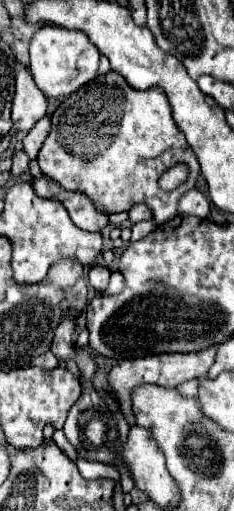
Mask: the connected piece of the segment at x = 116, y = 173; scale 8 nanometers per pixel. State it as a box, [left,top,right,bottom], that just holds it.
[38,70,200,224]

